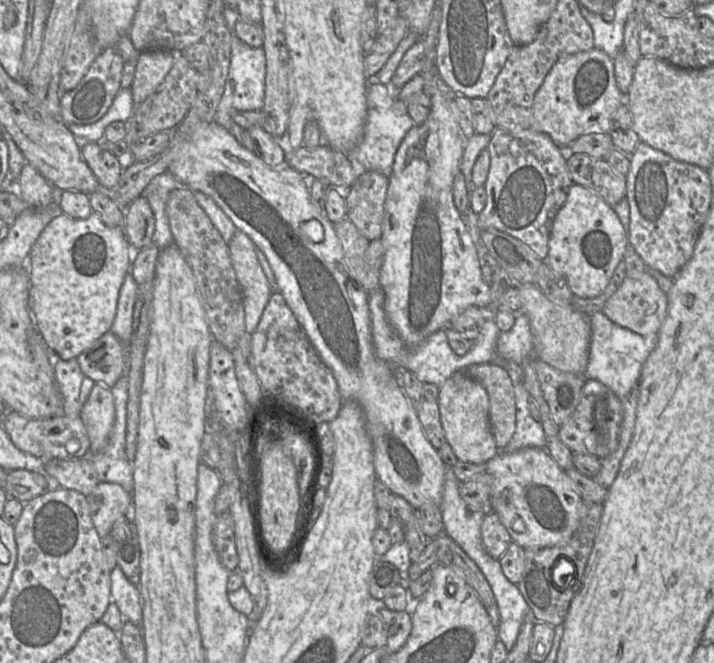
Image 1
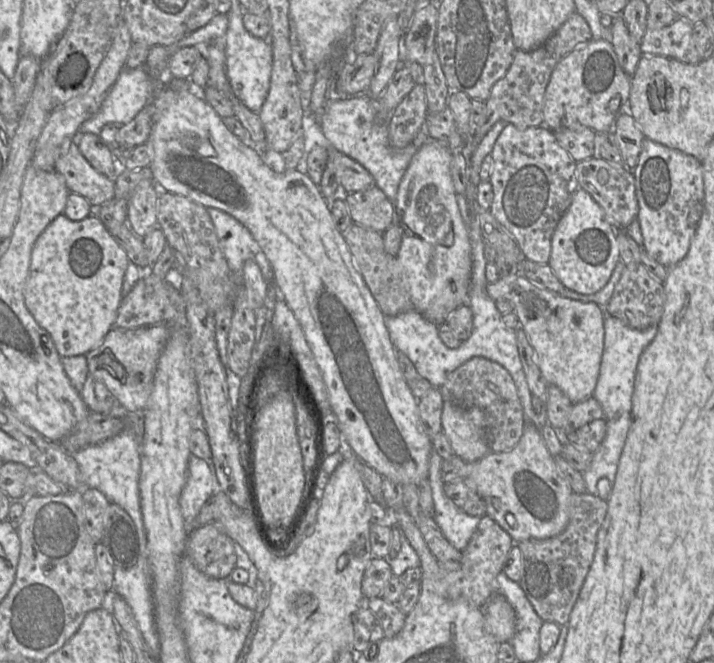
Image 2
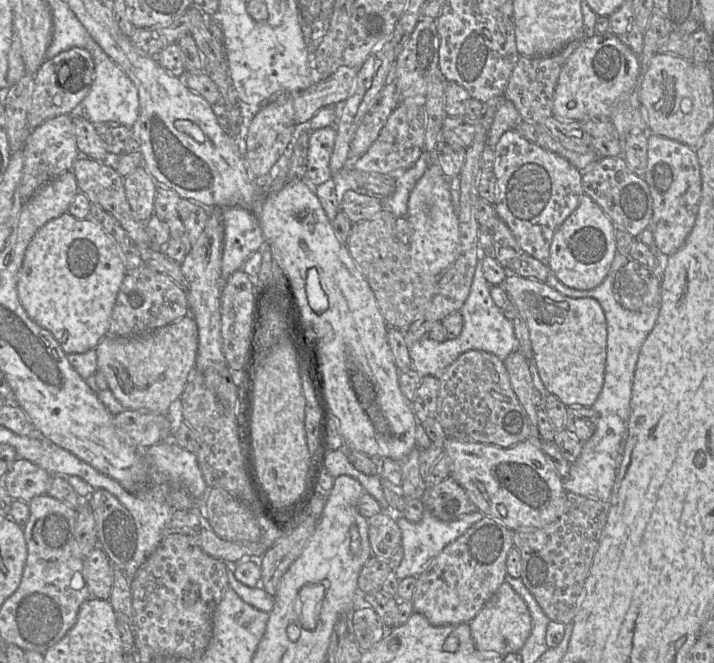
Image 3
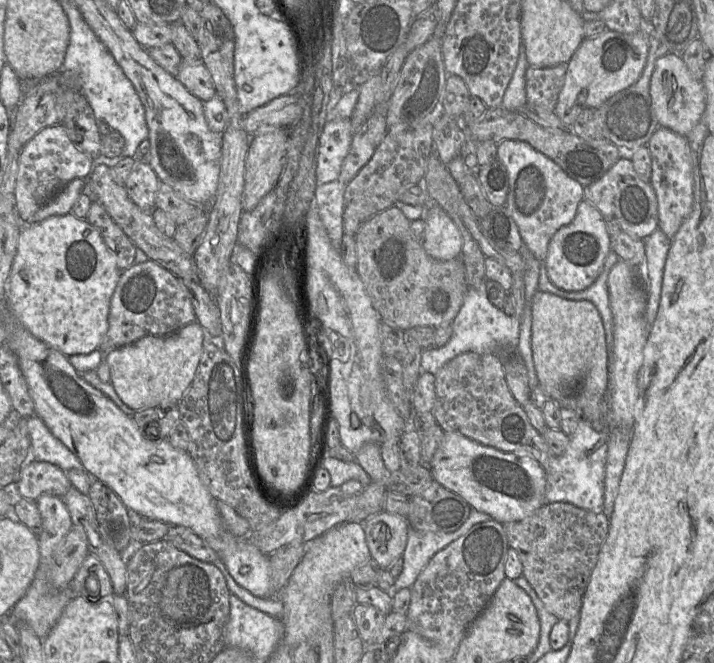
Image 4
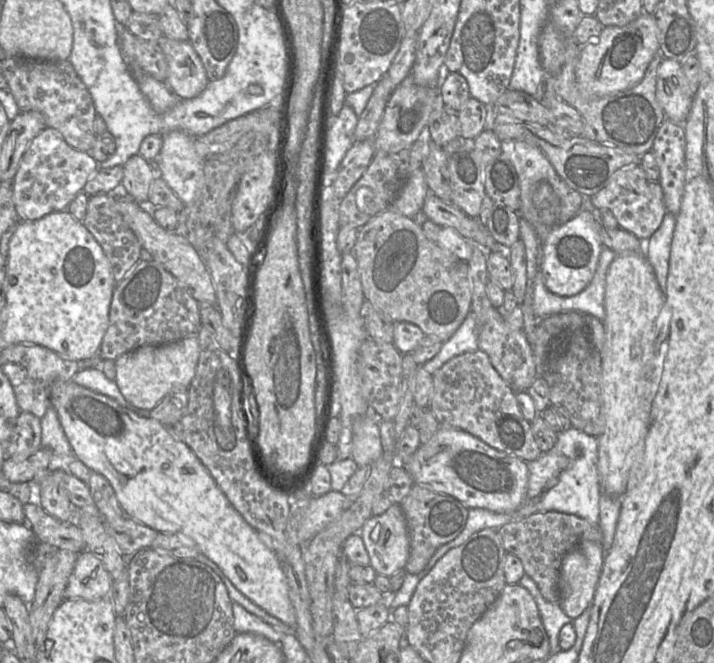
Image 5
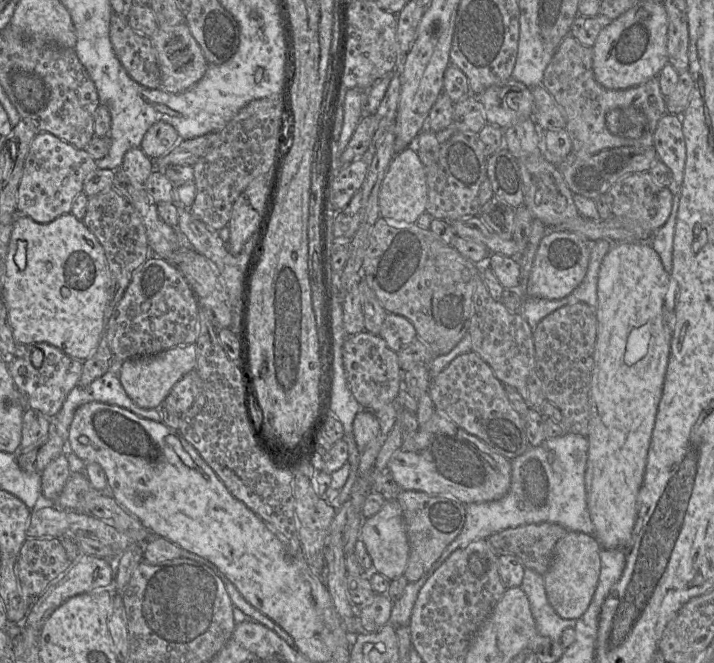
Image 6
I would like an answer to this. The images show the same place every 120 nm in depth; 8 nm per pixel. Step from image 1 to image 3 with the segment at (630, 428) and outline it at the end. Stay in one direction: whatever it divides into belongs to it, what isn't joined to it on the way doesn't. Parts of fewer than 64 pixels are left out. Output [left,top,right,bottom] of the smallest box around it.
[545,253,660,501]

